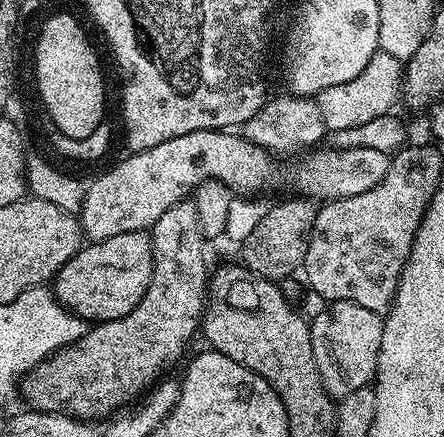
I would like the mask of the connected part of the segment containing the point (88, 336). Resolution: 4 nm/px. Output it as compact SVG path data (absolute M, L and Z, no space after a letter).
M184 200L169 208L169 212L149 227L149 233L155 267L149 288L137 308L123 318L92 325L73 345L35 367L26 379L26 405L30 409L45 414L62 412L84 420L106 419L146 395L162 375L159 373L186 346L191 333L194 330L196 333L201 310L195 307L194 298L208 293L209 269L205 263L195 262L190 274L183 259L205 245L199 233L194 201Z

